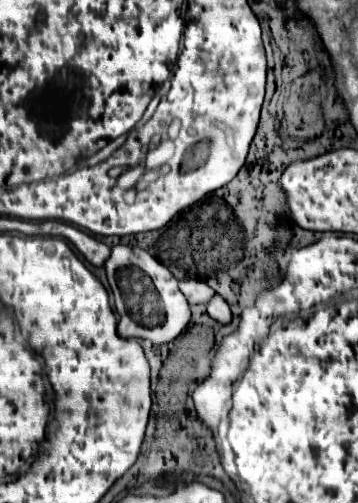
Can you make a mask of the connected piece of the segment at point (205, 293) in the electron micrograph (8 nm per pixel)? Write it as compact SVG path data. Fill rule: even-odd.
M180 281L180 291L186 295L190 305L206 305L216 293L204 281Z

